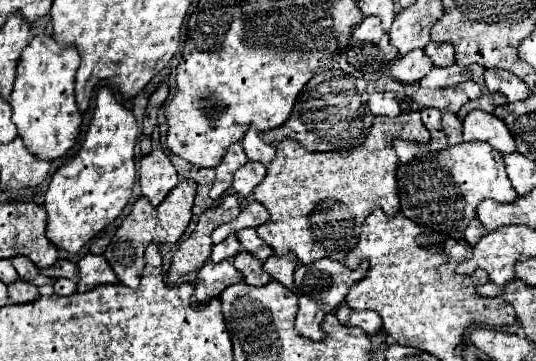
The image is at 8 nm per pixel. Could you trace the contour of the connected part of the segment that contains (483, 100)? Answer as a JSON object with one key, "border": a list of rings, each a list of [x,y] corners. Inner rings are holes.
{"border":[[[483,94],[479,100],[471,100],[467,102],[461,110],[459,110],[459,120],[463,120],[469,112],[473,110],[483,110],[483,112],[493,112],[497,106],[503,106],[507,102],[507,98],[503,94]]]}

